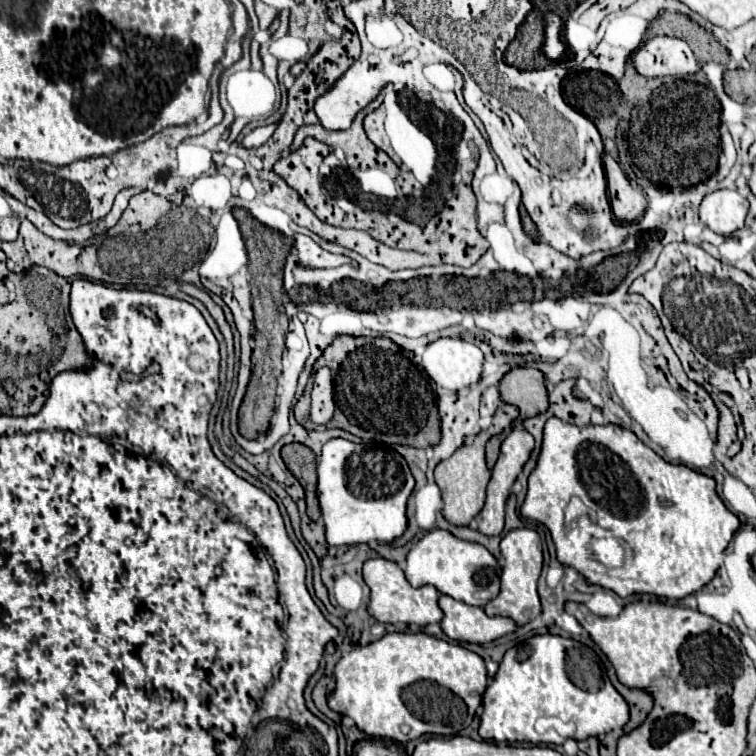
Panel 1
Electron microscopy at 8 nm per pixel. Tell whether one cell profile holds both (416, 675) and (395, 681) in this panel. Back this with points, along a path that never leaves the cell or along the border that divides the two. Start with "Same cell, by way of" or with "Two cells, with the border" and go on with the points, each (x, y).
Same cell, by way of (405, 679)

